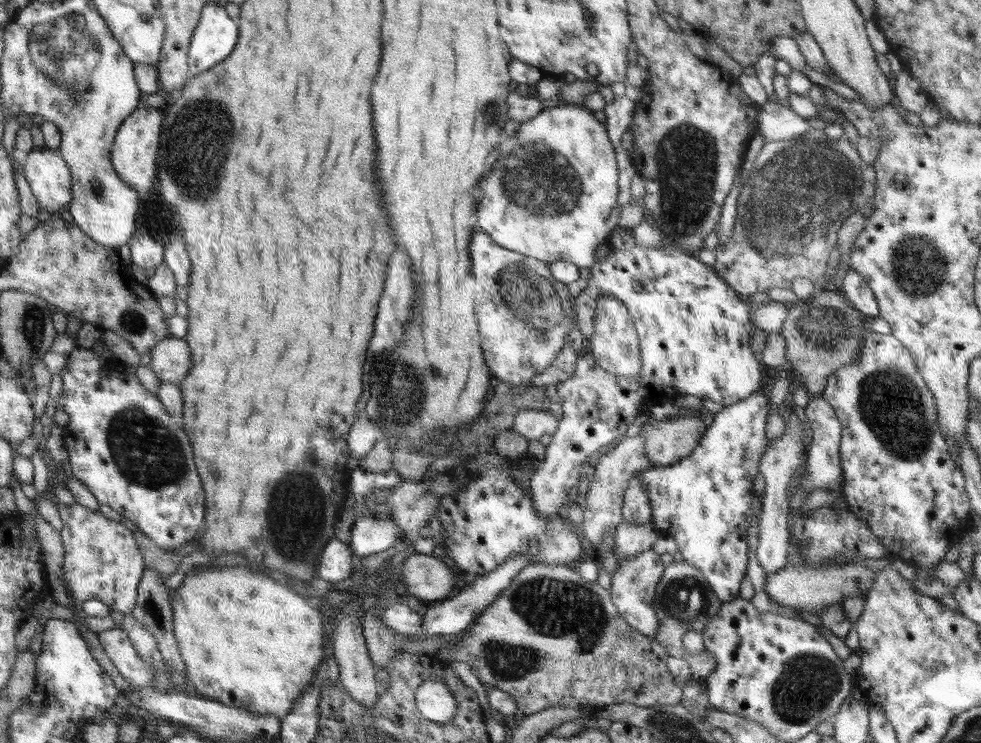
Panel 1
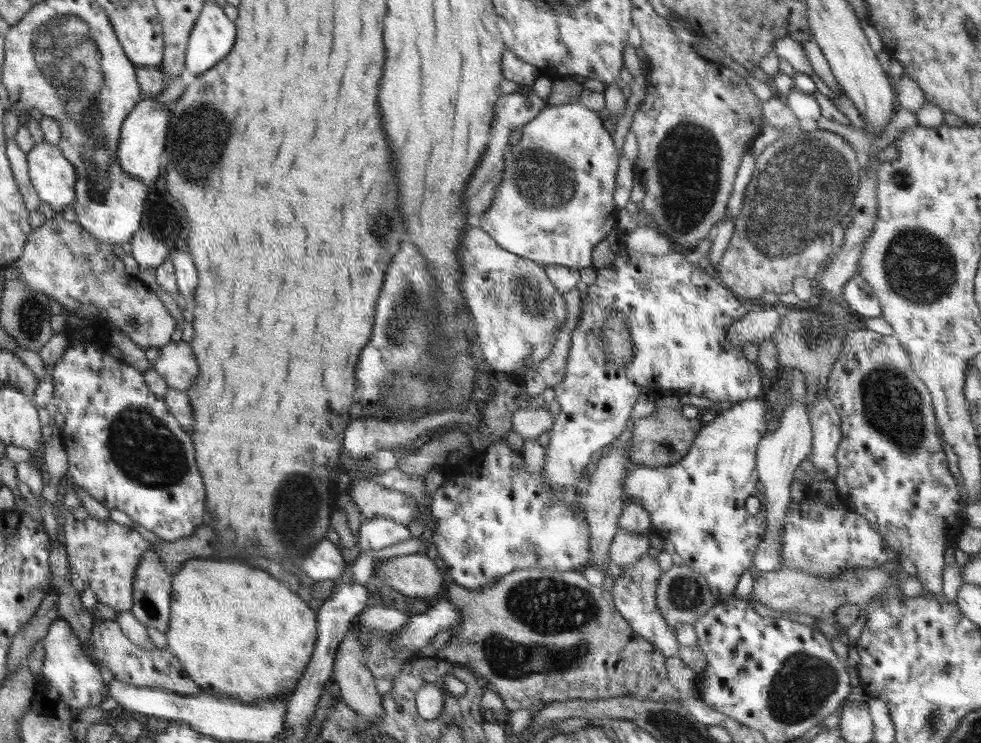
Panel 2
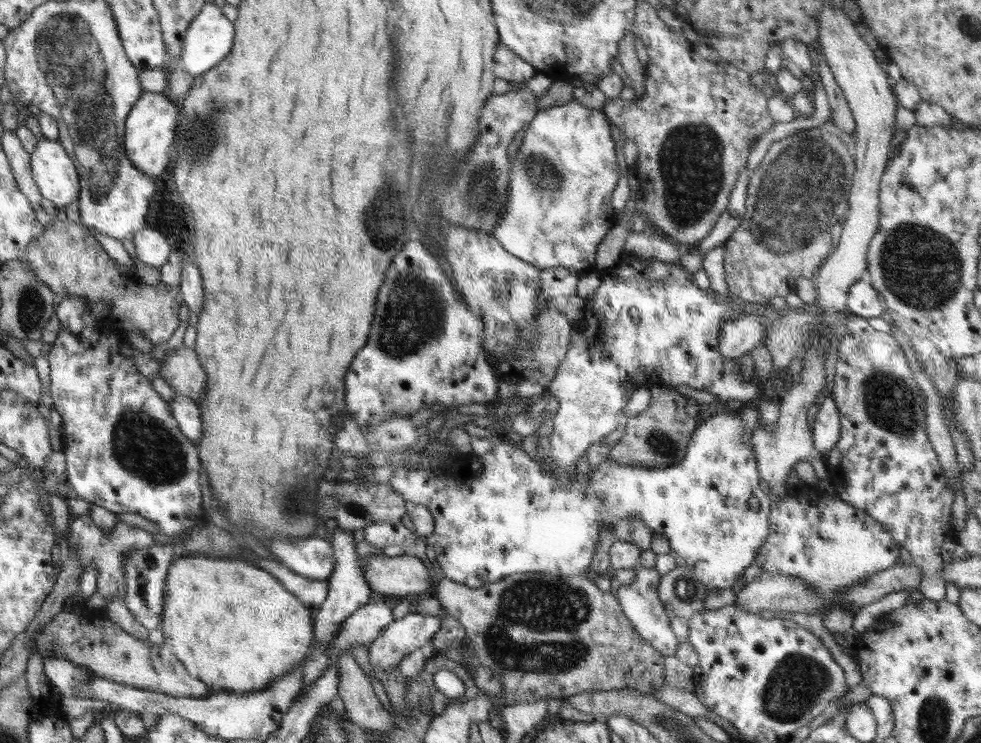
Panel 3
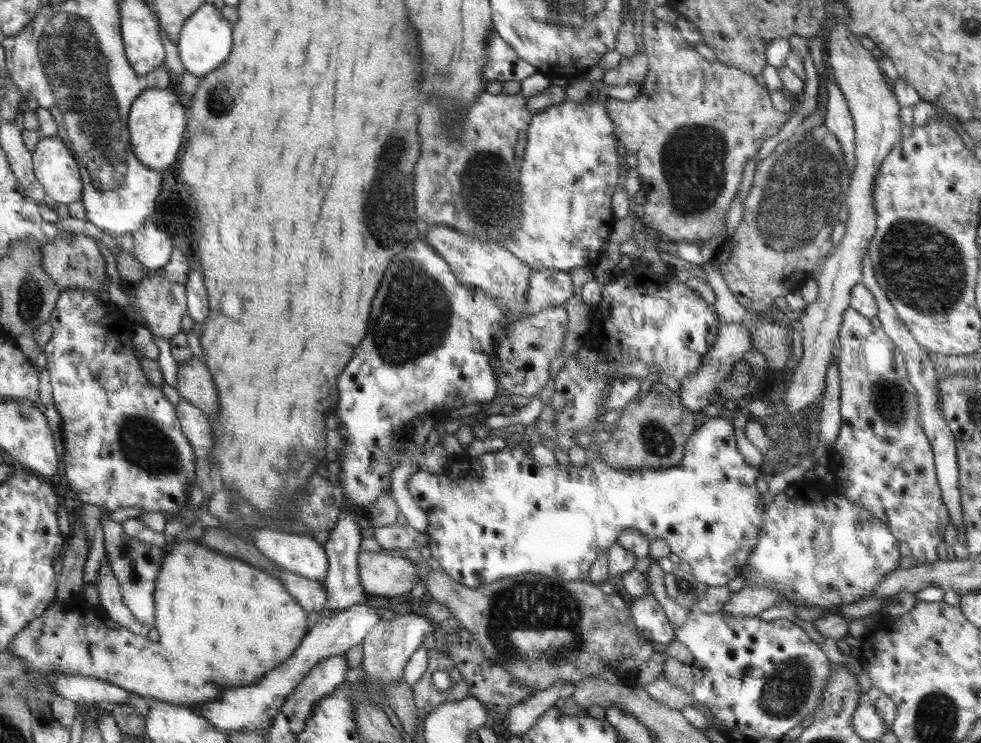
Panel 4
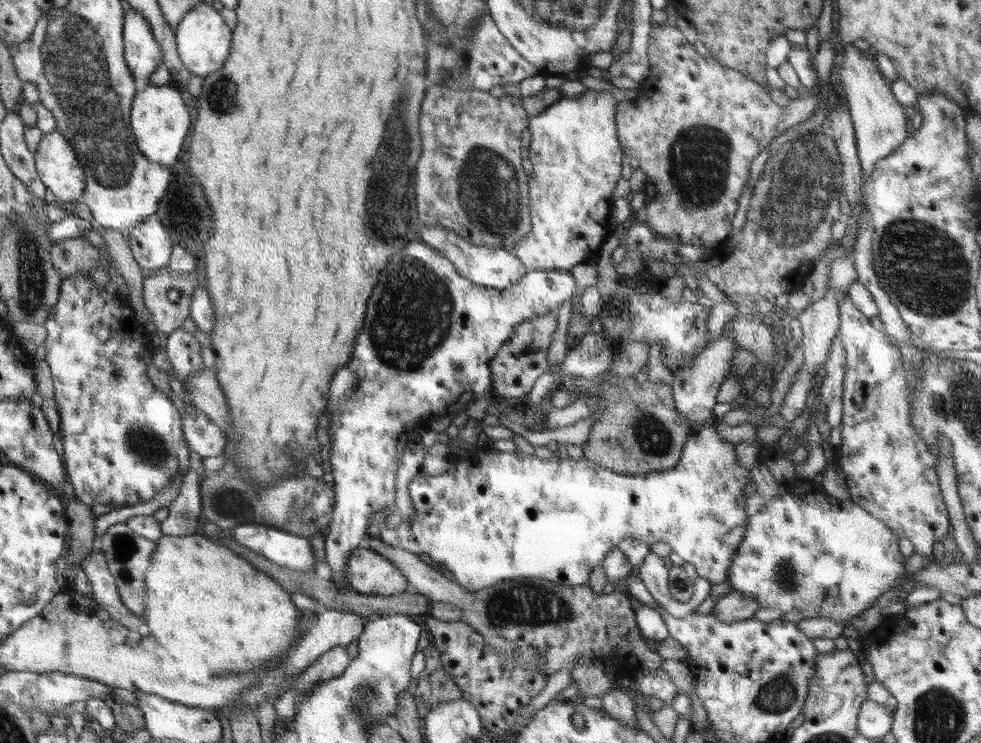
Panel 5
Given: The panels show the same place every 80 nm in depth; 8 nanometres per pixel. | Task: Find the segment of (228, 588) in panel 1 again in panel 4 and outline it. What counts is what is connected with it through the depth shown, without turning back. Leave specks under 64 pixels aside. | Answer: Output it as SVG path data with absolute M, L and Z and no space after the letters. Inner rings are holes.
M196 539L172 540L154 582L154 618L150 625L158 630L158 644L182 662L190 658L204 660L212 670L209 681L228 689L260 681L292 658L309 634L306 618L304 609L280 580L260 572L246 561L216 552Z

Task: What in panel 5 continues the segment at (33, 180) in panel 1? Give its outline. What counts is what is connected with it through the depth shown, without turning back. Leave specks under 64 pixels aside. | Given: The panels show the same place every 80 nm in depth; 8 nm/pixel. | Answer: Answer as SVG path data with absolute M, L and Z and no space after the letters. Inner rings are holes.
M58 132L46 133L39 142L34 160L45 187L61 201L76 202L84 192L84 173L75 150Z

